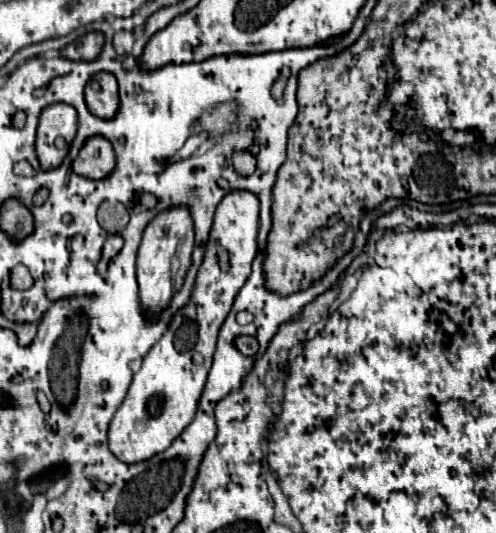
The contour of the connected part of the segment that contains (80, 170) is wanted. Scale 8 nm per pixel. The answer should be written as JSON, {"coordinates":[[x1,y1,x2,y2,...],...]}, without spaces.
{"coordinates":[[102,136,90,138,84,144,84,148,80,150,80,154,74,160,74,164,72,164,76,174,80,174,84,178,90,178,90,180,106,178,114,170,114,166,116,166,114,148]]}

